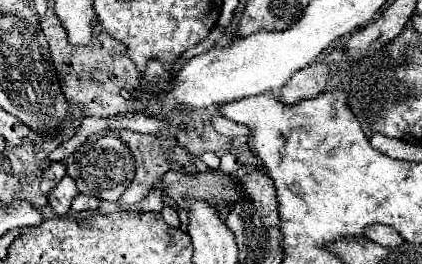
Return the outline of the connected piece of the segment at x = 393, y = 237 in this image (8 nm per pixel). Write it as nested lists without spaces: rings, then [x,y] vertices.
[[[371,225],[367,227],[367,239],[371,239],[373,243],[377,245],[383,245],[383,247],[399,247],[405,239],[391,227],[387,225]]]

